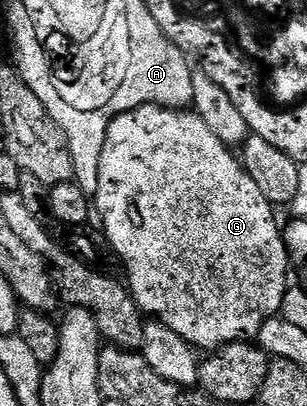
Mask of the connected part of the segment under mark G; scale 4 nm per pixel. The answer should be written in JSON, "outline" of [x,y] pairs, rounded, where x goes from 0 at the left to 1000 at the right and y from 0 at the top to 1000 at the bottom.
{"outline":[[[463,256],[450,266],[384,286],[352,310],[345,347],[332,362],[332,387],[319,394],[319,470],[303,475],[300,493],[313,505],[313,522],[332,530],[329,569],[345,574],[345,594],[371,613],[371,628],[410,658],[407,687],[417,692],[427,729],[436,732],[453,759],[479,781],[524,791],[586,833],[599,835],[635,860],[707,862],[730,847],[769,847],[811,840],[837,830],[847,803],[866,788],[909,776],[919,746],[938,717],[932,677],[948,677],[945,631],[932,623],[932,596],[922,564],[906,562],[906,542],[893,534],[896,505],[847,478],[834,448],[821,448],[814,431],[788,411],[785,392],[762,384],[752,367],[629,273],[521,266],[511,256]]]}

